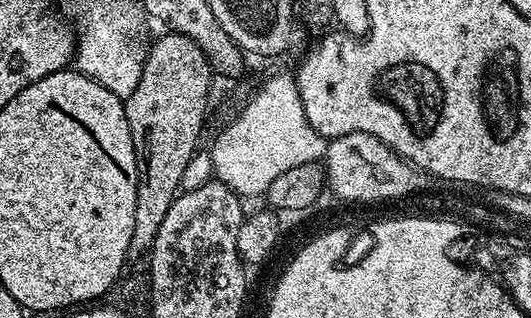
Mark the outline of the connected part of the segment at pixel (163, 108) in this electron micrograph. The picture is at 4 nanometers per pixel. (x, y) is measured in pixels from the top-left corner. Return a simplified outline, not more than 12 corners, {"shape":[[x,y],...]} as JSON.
{"shape":[[188,36],[145,51],[124,99],[149,255],[206,122],[210,61]]}

